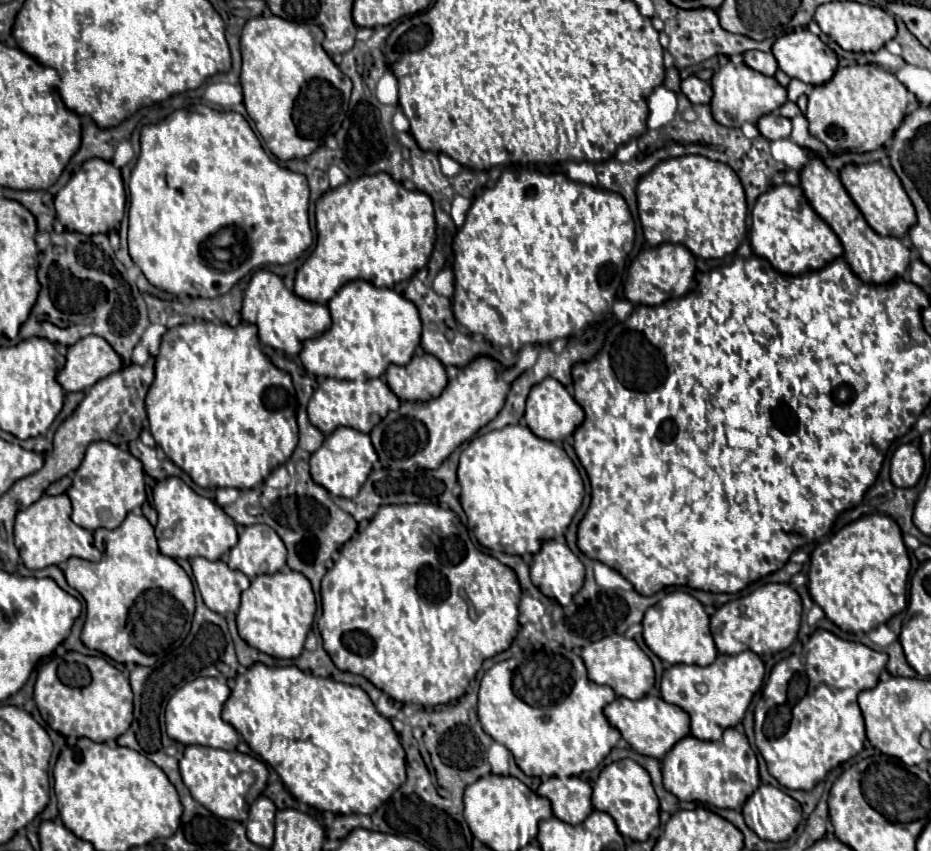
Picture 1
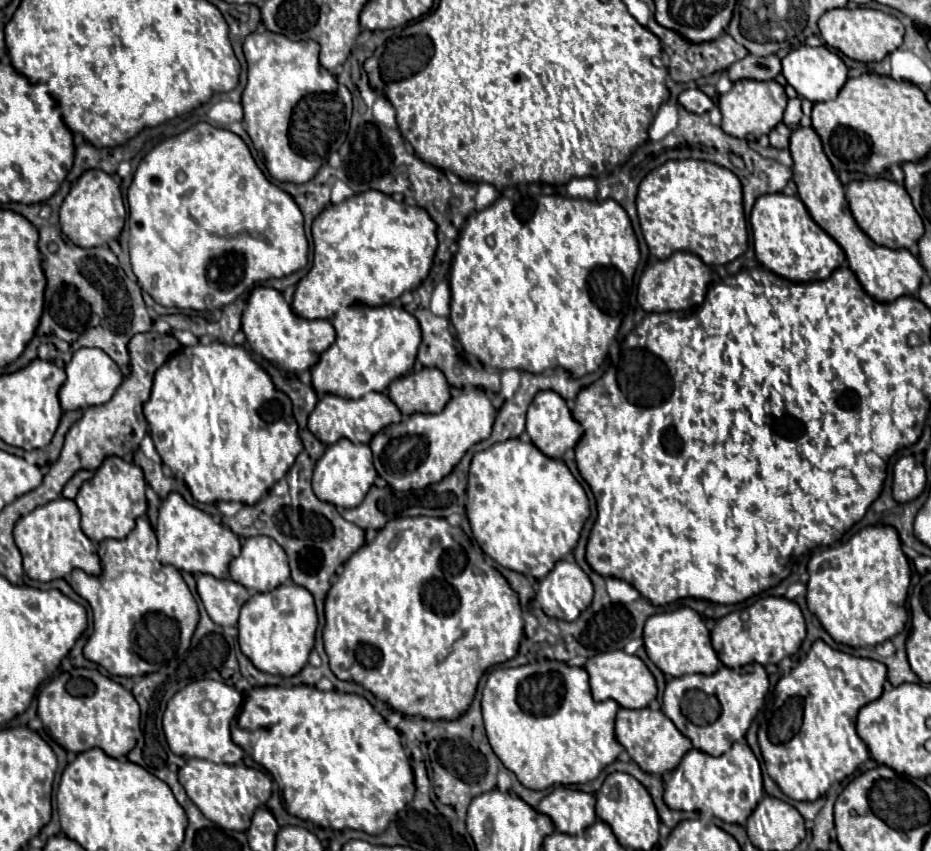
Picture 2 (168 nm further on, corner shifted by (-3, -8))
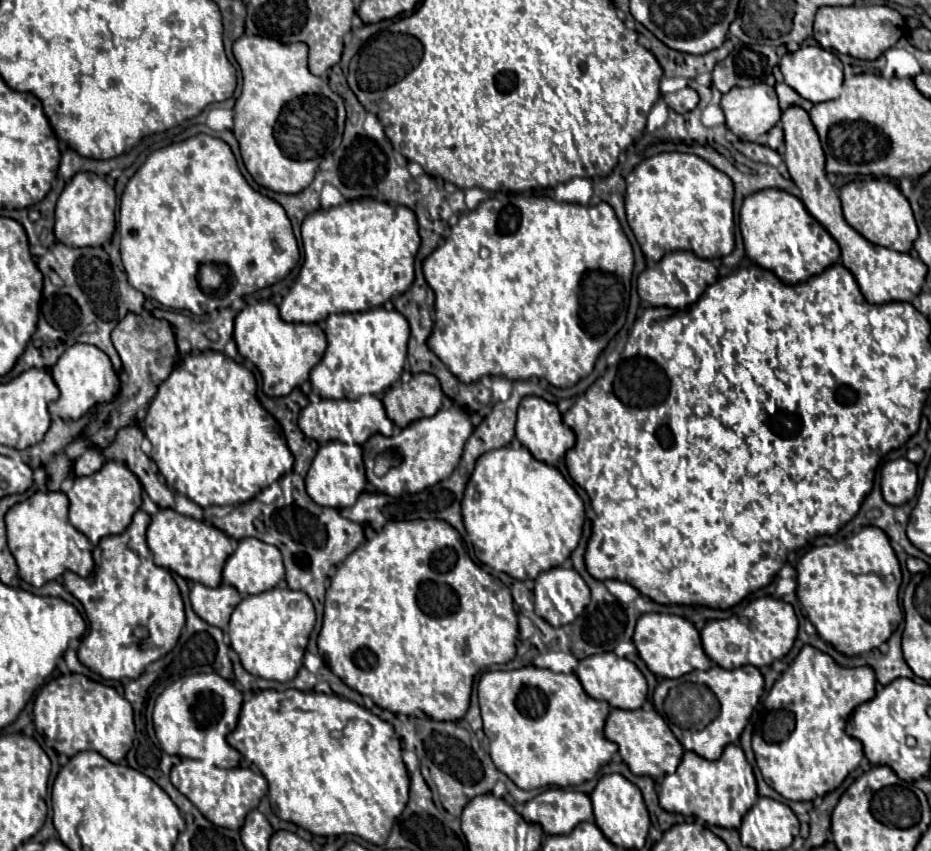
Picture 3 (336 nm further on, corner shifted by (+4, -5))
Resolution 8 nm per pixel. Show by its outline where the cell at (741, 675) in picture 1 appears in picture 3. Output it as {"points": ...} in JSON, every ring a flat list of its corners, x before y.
{"points":[[714,665,708,671,692,671,684,677,680,677,680,679,664,679,662,683,658,683,658,687,654,691,654,707,668,721,668,725,676,729,674,731,676,739,688,751,694,751,700,757,714,761,722,755,722,751,728,743,738,743,740,733,746,727,762,691,764,691,764,677,754,665,750,665,748,673,744,669,728,671,728,669,722,669,722,667]]}

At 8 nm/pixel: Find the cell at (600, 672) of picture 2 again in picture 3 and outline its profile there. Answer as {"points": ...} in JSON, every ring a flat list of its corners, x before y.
{"points":[[598,653,582,659,576,669,576,675,580,677,582,687,590,697,608,701,616,709,638,709,648,697,648,685,640,669,632,661,620,659,614,653]]}

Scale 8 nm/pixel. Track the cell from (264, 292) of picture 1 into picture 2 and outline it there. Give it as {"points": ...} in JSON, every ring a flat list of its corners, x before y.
{"points":[[263,286,251,292,247,308,241,318,241,330,245,332,247,342,255,354,261,354,277,368,289,372,289,376,313,368,319,362,319,356,335,342,335,328,331,326,329,320,307,322,303,318,297,318,291,306,283,300,283,296,277,290]]}

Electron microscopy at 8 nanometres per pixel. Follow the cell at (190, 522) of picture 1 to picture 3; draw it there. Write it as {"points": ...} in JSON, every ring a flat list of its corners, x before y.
{"points":[[170,507,160,509,156,515,152,515,152,523,148,525,148,547,154,555,156,565,178,573,188,581,196,581,208,587,222,583,222,567,228,555,234,551,230,537,224,531,204,521,180,515]]}

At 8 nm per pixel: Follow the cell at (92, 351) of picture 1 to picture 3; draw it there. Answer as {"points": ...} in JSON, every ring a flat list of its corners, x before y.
{"points":[[72,345,72,347,68,347,62,353,62,357,58,359,58,363,50,369,50,373,52,373,52,377,60,389,60,397,56,401,52,401,48,405,48,409,52,415,64,417,64,419,80,419,82,415,92,411,96,403,110,401,120,387,120,381,118,381,118,375,114,373,112,363,94,345]]}

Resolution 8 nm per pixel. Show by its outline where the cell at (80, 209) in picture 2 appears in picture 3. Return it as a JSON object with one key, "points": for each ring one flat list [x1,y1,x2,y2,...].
{"points":[[76,173,64,187,54,210,54,235,60,243,70,247,94,247,110,241,116,227,116,193,96,173]]}

